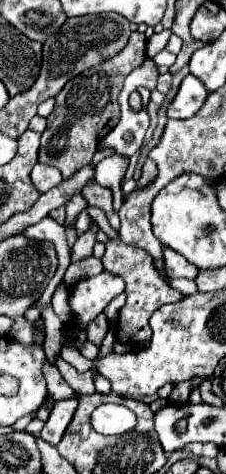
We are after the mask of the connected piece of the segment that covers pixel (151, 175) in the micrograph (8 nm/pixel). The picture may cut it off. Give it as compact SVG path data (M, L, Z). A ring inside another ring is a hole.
M147 159L143 163L143 169L141 169L141 177L137 179L137 187L143 187L143 185L149 185L151 179L155 179L155 163L151 159Z

